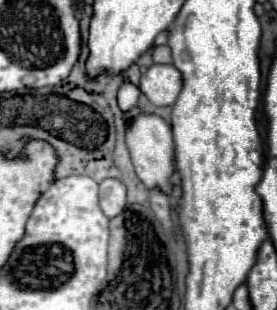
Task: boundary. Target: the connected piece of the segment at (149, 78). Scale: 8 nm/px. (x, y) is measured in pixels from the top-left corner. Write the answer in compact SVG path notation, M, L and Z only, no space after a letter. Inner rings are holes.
M152 64L140 80L140 92L156 106L170 106L182 90L182 74L172 64Z

